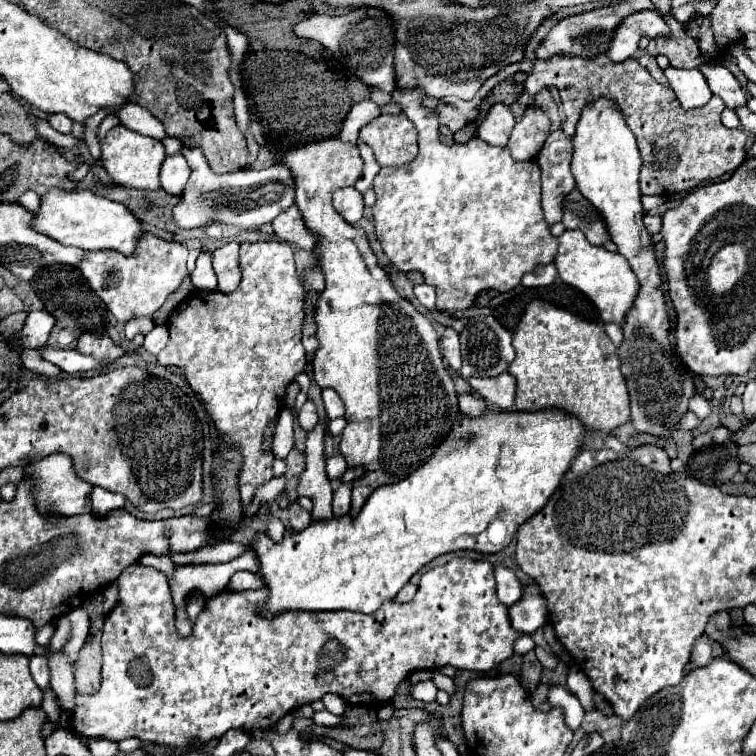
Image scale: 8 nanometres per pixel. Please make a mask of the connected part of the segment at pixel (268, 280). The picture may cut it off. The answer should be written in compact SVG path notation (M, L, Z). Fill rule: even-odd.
M243 242L239 254L241 282L233 292L193 292L183 300L169 316L169 342L163 352L157 354L161 366L177 366L185 372L185 378L197 398L203 402L207 414L215 422L221 440L237 448L243 456L243 466L239 470L239 494L241 506L247 508L253 502L253 494L259 486L273 478L273 452L263 450L265 430L271 420L277 420L283 408L285 390L291 380L305 372L305 348L301 342L303 334L303 286L295 276L293 248L287 242Z

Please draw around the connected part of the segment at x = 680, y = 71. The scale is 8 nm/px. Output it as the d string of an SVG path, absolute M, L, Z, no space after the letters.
M667 66L665 76L667 76L669 86L673 88L675 96L679 98L679 102L685 110L705 106L709 102L709 98L713 96L709 86L707 86L705 76L697 68L687 70L687 68Z

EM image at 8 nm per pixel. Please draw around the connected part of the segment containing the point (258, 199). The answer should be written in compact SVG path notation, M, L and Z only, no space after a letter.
M183 148L183 156L197 156L197 168L193 168L179 202L173 206L173 220L179 228L207 228L215 222L243 230L259 228L293 204L293 178L285 166L273 164L265 170L245 168L231 174L215 174L201 150Z

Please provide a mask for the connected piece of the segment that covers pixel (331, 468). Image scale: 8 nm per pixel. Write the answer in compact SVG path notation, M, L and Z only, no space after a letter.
M335 454L335 456L327 458L325 464L327 464L327 476L329 476L331 480L341 478L341 474L347 470L347 464L345 464L345 460L341 458L341 454Z

